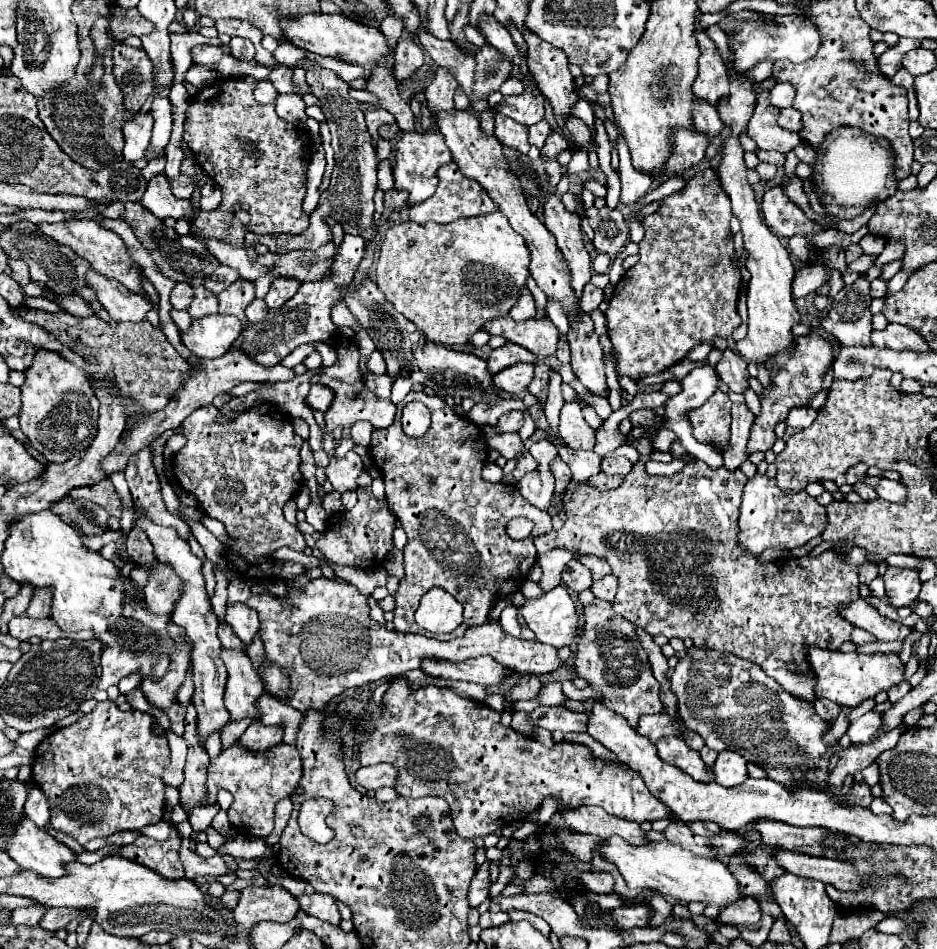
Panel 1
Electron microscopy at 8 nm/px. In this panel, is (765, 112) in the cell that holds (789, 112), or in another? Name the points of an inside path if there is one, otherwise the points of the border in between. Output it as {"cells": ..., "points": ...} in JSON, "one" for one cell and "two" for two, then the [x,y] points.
{"cells":"two","points":[[779,109],[777,118],[778,125],[780,125],[780,127],[784,128],[785,130],[799,132]]}

